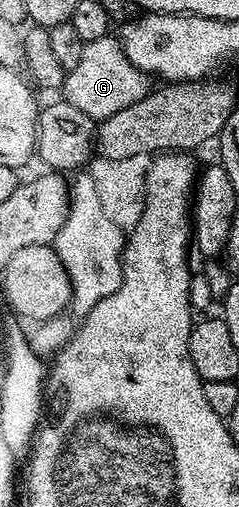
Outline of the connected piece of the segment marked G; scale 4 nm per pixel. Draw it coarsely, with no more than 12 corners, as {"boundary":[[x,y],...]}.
{"boundary":[[112,34],[65,72],[64,102],[100,121],[135,105],[150,76]]}

